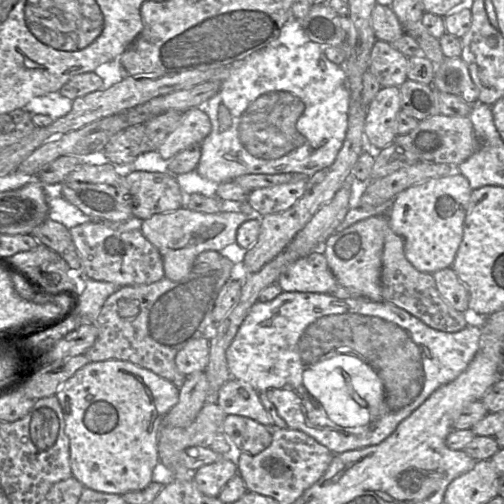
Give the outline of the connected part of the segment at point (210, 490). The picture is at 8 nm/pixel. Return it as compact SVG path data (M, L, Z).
M222 456L218 461L193 472L193 480L203 494L218 497L223 487L236 474L238 474L238 468L235 458Z

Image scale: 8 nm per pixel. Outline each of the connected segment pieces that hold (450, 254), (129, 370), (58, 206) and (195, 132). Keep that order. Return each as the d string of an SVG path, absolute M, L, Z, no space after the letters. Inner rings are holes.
M460 172L430 178L400 192L390 209L389 227L404 242L404 255L418 271L433 274L451 267L463 238L471 187Z
M126 360L89 362L75 372L55 395L64 413L72 476L84 487L109 494L124 495L146 488L160 462L158 435L162 419L178 403L179 390L171 381Z
M59 187L45 188L49 219L63 224L69 230L90 220L78 207L62 196Z
M199 107L191 108L183 113L179 126L171 132L158 147L158 152L165 160L193 144L201 144L212 129L209 116Z

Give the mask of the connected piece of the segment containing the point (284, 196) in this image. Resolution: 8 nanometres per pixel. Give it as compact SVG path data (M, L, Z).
M308 179L252 190L248 203L263 216L284 212L304 194Z

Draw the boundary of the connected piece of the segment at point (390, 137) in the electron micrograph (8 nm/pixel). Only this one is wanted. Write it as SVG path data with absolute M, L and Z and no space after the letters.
M382 87L368 106L364 126L365 140L374 147L374 151L381 151L383 148L394 142L394 139L398 135L397 115L400 110L399 87Z

